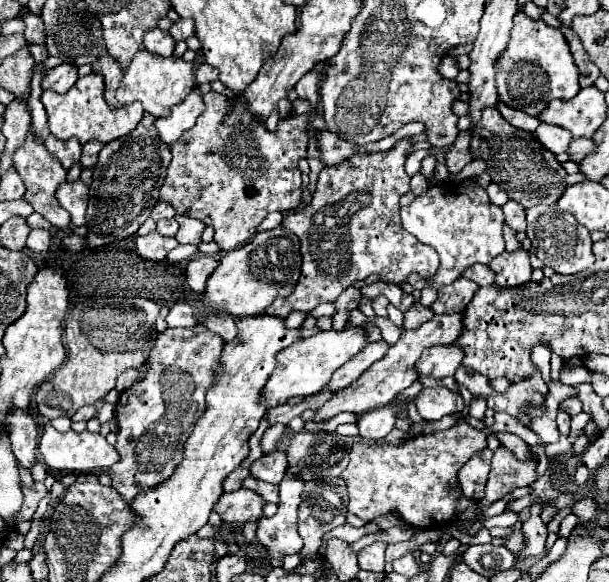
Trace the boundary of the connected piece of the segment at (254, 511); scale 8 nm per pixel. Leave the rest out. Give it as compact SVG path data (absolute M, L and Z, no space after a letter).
M239 489L233 493L223 493L215 503L215 513L223 519L223 523L239 523L245 525L263 515L263 497L249 489Z

